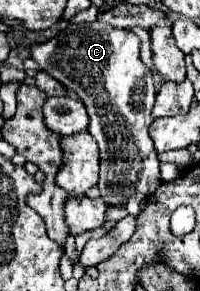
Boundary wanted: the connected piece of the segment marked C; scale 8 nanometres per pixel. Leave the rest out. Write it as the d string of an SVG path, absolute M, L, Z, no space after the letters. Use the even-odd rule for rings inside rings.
M93 22L87 26L71 24L55 38L43 44L29 46L29 54L41 66L41 70L51 74L61 84L65 84L65 88L77 92L77 96L85 104L91 118L87 130L97 140L101 150L101 172L97 186L101 190L101 198L105 200L105 204L121 206L137 192L153 194L161 186L159 158L153 140L149 136L149 124L153 122L151 108L155 102L155 88L153 88L153 76L139 56L139 38L131 30L119 30L101 22Z

